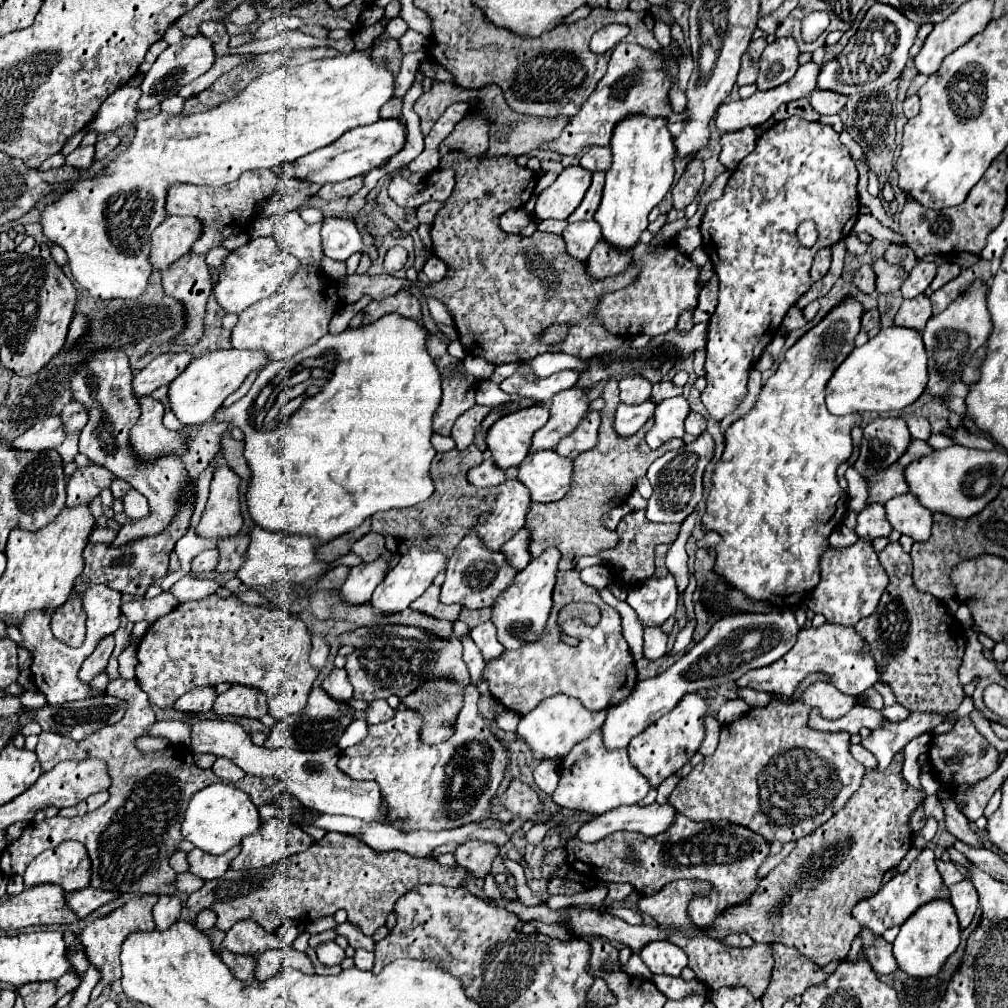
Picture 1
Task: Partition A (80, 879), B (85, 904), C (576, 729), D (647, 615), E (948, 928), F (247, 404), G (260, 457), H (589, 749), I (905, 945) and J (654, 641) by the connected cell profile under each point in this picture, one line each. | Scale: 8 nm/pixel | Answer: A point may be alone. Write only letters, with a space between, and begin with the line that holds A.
A
B
C
D
E I
F G
H
J

